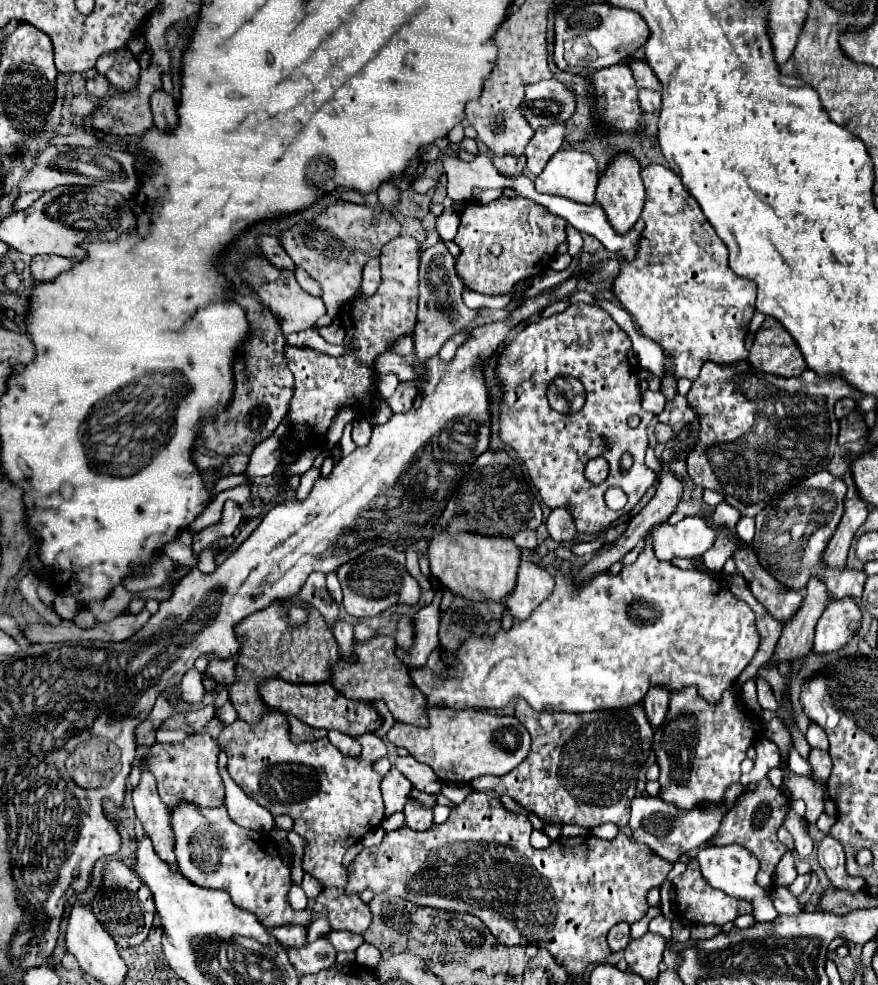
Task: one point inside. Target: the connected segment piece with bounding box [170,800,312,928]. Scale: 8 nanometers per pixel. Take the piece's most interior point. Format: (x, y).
(211, 849)

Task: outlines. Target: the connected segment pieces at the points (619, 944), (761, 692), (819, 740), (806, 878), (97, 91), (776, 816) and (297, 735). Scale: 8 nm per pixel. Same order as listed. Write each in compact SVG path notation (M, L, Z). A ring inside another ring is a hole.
M620 922L608 932L608 944L610 944L612 952L624 950L628 946L628 942L630 942L630 924Z
M758 677L756 680L756 687L758 702L762 709L777 711L778 702L776 700L776 697L773 693L773 689L770 686L770 684L763 678Z
M810 724L808 726L808 732L806 732L806 740L808 740L808 744L812 746L812 748L820 748L820 750L828 750L828 736L826 736L826 732L818 726L818 724Z
M808 874L798 875L794 882L788 887L790 892L798 897L806 889L810 882L810 876Z
M94 76L94 78L90 78L88 80L88 84L86 84L86 88L88 88L88 94L90 96L94 96L94 98L104 98L106 96L106 92L108 92L108 80L104 78L104 76Z
M768 778L760 780L756 784L756 788L750 792L746 790L736 804L724 814L724 820L720 824L720 830L716 832L716 836L712 836L712 844L718 846L726 846L726 844L740 844L746 850L750 850L758 860L760 860L760 870L758 870L758 878L756 884L760 884L766 892L770 892L774 888L774 870L776 864L780 862L780 858L784 856L784 852L788 850L778 838L776 838L776 830L782 826L784 816L788 812L788 798L772 786L772 782Z
M288 716L288 722L290 722L290 734L292 734L292 740L298 744L298 742L312 742L312 740L318 740L318 738L324 738L326 736L326 730L316 730L292 716Z

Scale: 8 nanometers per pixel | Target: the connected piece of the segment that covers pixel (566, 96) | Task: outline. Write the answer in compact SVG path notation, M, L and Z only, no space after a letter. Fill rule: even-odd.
M552 78L526 88L520 112L524 112L524 118L532 130L536 130L540 126L566 122L574 114L574 106L576 102L572 92Z

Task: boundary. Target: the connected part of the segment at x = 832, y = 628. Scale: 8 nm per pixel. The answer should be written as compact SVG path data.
M852 598L830 600L816 626L814 652L834 652L860 630L860 612Z

